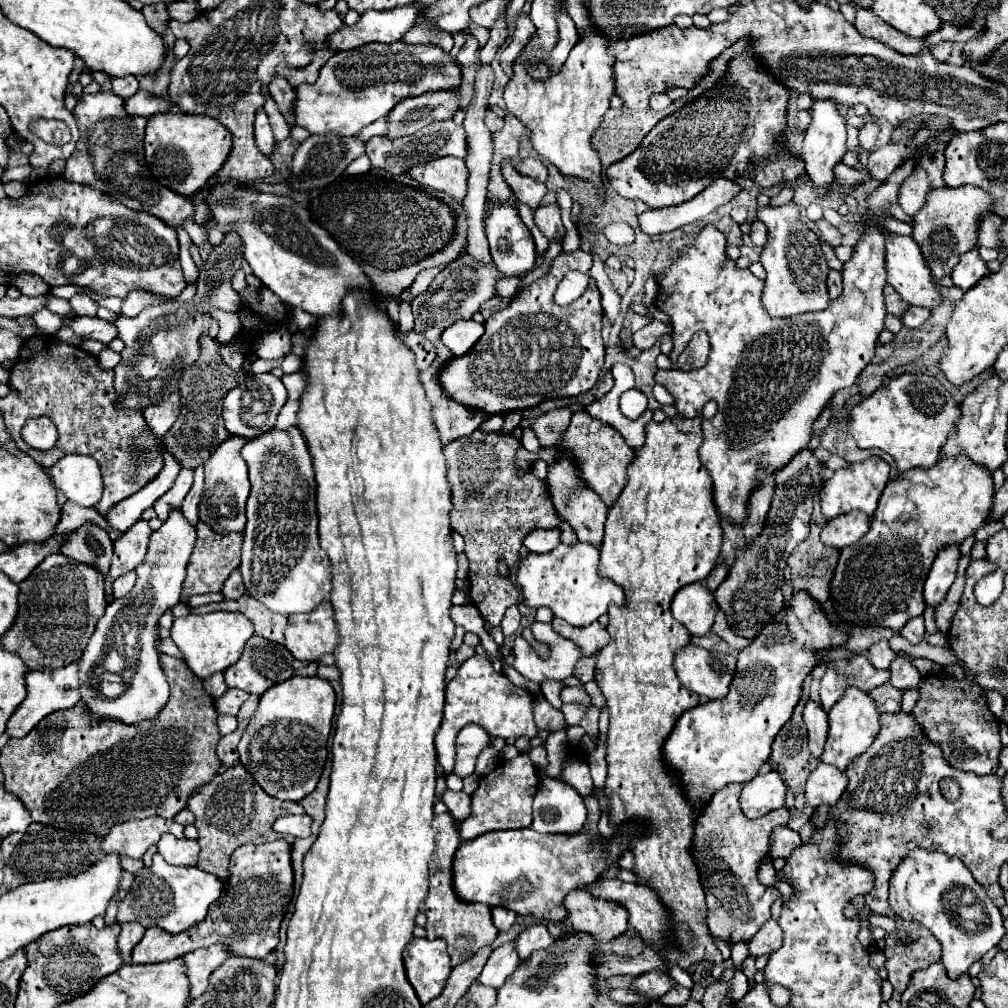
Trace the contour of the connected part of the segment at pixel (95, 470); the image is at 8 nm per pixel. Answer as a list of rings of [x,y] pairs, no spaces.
[[[64,456],[50,468],[50,476],[76,504],[96,504],[102,496],[100,468],[90,456]]]

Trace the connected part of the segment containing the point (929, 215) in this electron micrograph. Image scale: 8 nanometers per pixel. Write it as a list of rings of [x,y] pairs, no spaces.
[[[944,186],[928,192],[924,208],[916,216],[912,216],[912,228],[914,228],[912,236],[918,242],[936,282],[940,282],[942,276],[952,272],[960,254],[978,246],[978,224],[984,214],[992,214],[992,198],[982,188]]]

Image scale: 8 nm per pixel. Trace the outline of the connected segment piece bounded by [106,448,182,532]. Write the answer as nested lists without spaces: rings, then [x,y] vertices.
[[[164,448],[164,468],[160,470],[160,476],[156,476],[156,480],[150,480],[140,492],[132,494],[128,500],[118,502],[106,514],[106,520],[110,522],[110,526],[120,532],[126,532],[134,522],[140,520],[146,508],[150,508],[166,490],[172,488],[180,470],[182,468],[180,464],[176,464],[176,458]]]

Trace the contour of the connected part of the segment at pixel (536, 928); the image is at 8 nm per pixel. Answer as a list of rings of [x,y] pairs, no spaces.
[[[532,924],[526,926],[514,940],[516,944],[516,952],[520,954],[520,960],[526,960],[534,950],[546,948],[554,942],[554,938],[550,936],[550,932],[546,930],[544,924]]]

